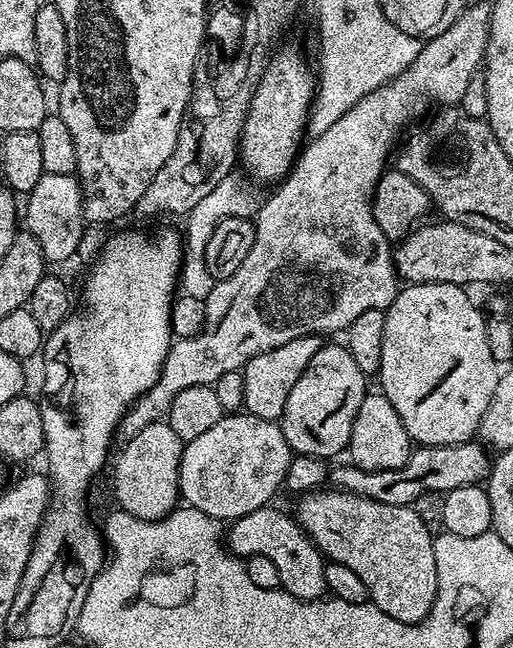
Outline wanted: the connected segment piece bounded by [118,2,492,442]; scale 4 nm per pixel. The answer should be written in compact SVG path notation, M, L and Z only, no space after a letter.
M469 3L461 16L449 28L442 30L442 34L421 43L418 58L414 58L402 74L375 85L372 91L350 106L350 110L346 110L330 130L322 130L322 134L312 136L303 145L292 171L275 185L276 193L256 209L256 233L250 254L246 254L242 266L238 266L230 278L213 283L208 299L204 301L204 328L197 336L177 339L173 343L158 374L158 382L154 382L146 394L139 396L120 419L118 436L121 441L134 438L134 434L146 430L146 426L161 423L182 390L190 390L190 386L215 386L222 374L241 371L250 358L266 354L266 350L286 346L286 342L294 342L294 338L303 336L343 333L358 314L379 308L387 310L392 305L398 291L394 248L386 234L382 234L378 222L374 222L374 190L380 175L389 167L390 157L405 131L404 123L415 112L426 111L431 104L459 105L470 78L481 71L491 17L491 3Z

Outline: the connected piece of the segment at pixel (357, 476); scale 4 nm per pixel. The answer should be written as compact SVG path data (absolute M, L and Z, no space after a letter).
M480 442L466 444L430 444L417 447L409 454L407 462L398 470L362 470L355 466L333 467L330 480L337 489L353 492L387 504L415 505L417 498L427 492L446 493L458 490L458 486L470 486L487 481L492 470L493 457Z

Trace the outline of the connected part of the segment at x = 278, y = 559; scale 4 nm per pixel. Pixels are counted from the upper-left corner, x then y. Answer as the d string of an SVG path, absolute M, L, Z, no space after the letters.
M272 504L264 505L258 510L251 511L250 514L246 514L242 518L233 521L229 525L229 532L228 529L226 532L226 546L228 550L233 555L241 558L260 556L269 559L277 567L280 587L292 597L298 598L300 601L325 599L328 591L326 578L324 577L325 557L321 556L320 551L316 548L316 543L296 523L295 517L289 513L287 515L284 511L276 507Z

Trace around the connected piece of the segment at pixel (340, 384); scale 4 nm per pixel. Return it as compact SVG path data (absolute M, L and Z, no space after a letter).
M321 343L318 354L310 358L310 366L306 366L298 382L294 382L294 390L290 390L290 398L286 398L286 410L278 421L295 455L328 460L347 449L358 406L362 406L366 395L364 380L366 374L358 370L347 346Z

